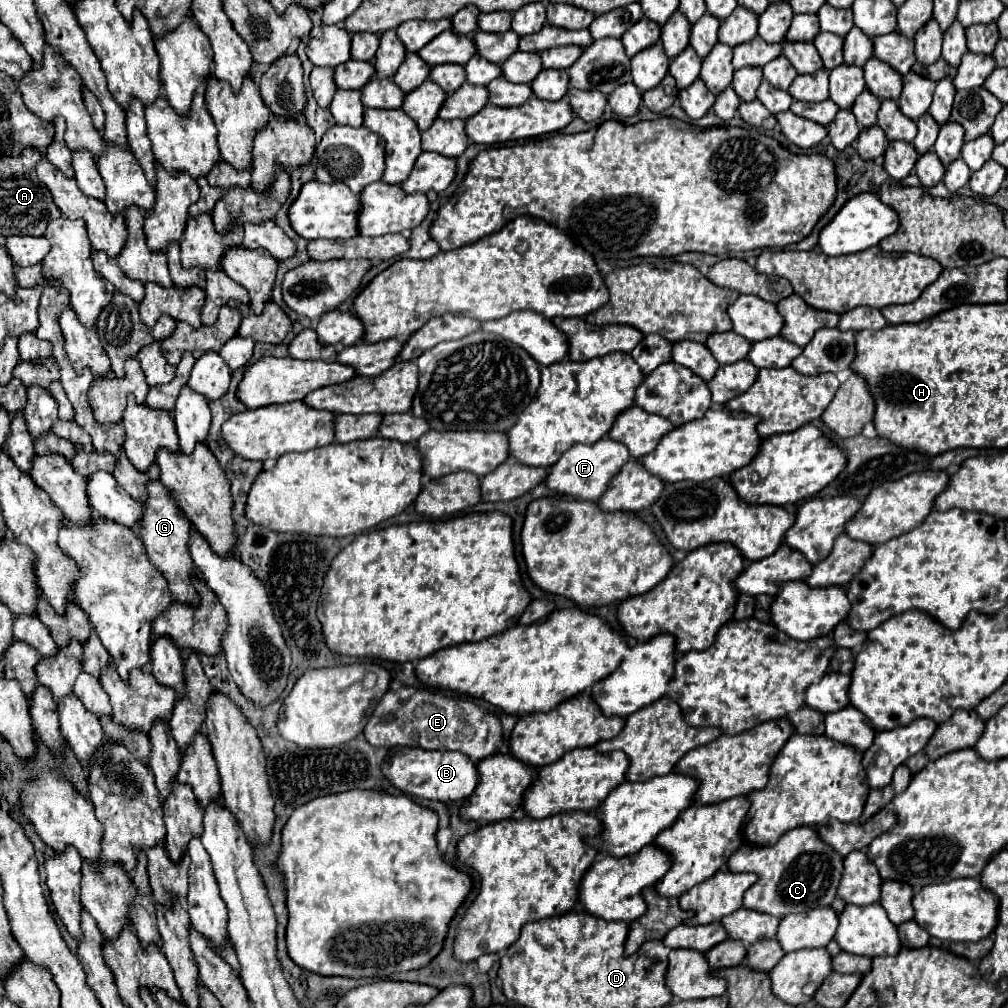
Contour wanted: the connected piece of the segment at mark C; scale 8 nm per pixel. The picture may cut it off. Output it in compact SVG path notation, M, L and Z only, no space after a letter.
M815 828L789 830L779 838L775 846L743 844L727 860L727 870L733 874L739 872L757 874L757 882L743 896L743 908L771 914L777 918L829 906L835 900L841 868L843 858L833 848L819 840Z

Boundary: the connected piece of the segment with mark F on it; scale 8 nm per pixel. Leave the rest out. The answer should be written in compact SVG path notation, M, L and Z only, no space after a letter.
M601 438L593 446L573 446L547 470L545 486L569 498L597 500L601 492L605 492L611 476L615 476L627 460L629 450L625 448L625 444L609 438Z

